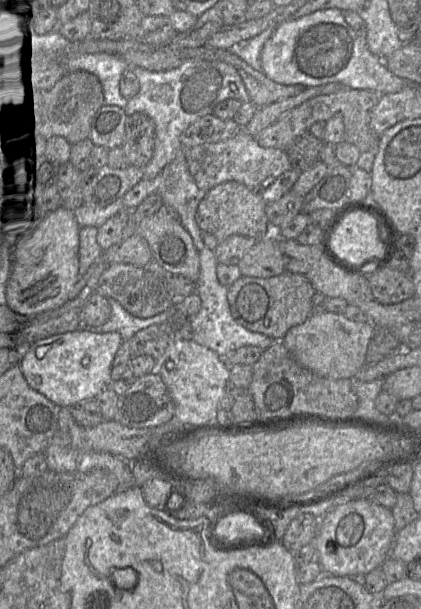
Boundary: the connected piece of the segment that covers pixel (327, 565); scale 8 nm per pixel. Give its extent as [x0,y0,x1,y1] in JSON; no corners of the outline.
[314,499,395,580]

